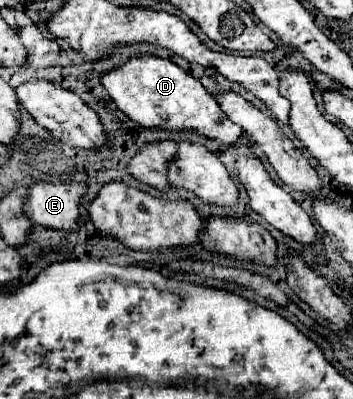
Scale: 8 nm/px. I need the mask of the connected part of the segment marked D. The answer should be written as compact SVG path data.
M157 55L131 57L123 65L103 73L101 85L107 89L115 105L141 127L197 129L199 133L217 139L223 145L235 143L241 135L241 127L227 119L213 95L207 93L207 89L191 73L183 71L171 59Z

